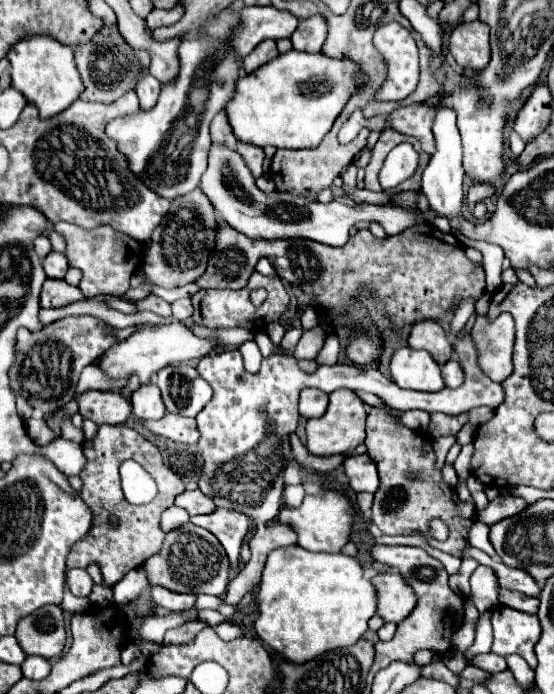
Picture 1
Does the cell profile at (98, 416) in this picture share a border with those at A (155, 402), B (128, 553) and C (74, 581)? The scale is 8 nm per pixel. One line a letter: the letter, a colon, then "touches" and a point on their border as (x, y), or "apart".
A: touches (131, 407)
B: touches (113, 424)
C: apart

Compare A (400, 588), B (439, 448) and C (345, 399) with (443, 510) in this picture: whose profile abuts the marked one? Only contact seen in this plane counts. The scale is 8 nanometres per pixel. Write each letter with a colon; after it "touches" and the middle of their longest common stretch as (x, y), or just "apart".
A: apart
B: touches (434, 455)
C: touches (364, 429)

